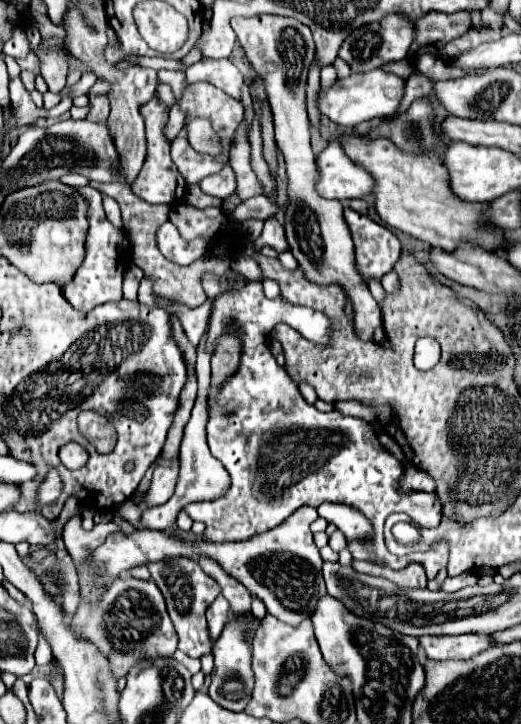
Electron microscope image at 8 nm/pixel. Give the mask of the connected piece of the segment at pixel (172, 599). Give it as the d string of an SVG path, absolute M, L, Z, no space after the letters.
M164 558L164 562L148 562L148 570L152 574L154 584L160 588L160 592L166 598L168 614L180 638L178 648L192 658L208 654L212 650L212 644L208 642L204 612L208 608L208 602L214 602L222 592L220 584L214 578L210 578L194 558Z

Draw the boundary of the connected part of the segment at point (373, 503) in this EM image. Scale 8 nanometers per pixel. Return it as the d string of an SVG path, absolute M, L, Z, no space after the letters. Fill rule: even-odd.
M248 284L246 288L236 290L236 292L227 291L215 301L212 322L210 322L210 330L208 330L208 340L206 340L206 352L214 354L218 338L222 338L230 328L236 328L238 338L242 342L242 358L240 358L238 370L224 382L224 386L208 388L208 424L206 424L208 446L210 446L210 452L214 454L214 458L218 458L222 462L222 466L228 470L232 484L222 498L216 498L210 502L192 502L184 508L192 520L206 524L202 538L208 538L208 542L242 542L242 540L252 538L254 534L266 532L266 530L282 524L294 510L298 510L304 504L320 506L322 502L336 502L336 504L348 504L348 506L360 510L372 524L370 548L348 548L356 560L374 558L376 562L380 562L392 570L400 570L412 562L418 562L428 570L428 580L432 580L438 574L438 570L446 568L446 562L448 562L448 576L458 576L468 570L484 568L484 554L488 554L488 526L484 526L484 518L478 518L472 524L458 524L452 520L442 520L442 524L440 524L440 502L438 502L436 494L426 494L426 492L400 494L398 492L398 478L404 472L404 466L378 444L378 438L368 422L342 416L336 410L332 410L328 414L318 412L314 406L310 406L304 400L298 386L292 384L292 380L288 378L288 372L276 364L276 358L272 356L272 352L268 348L268 334L274 330L276 324L281 322L298 330L310 342L316 342L320 346L330 344L334 326L326 314L292 304L284 298L268 300L262 292L262 284ZM412 520L420 522L424 528L424 530L420 530L422 540L416 544L416 550L432 548L430 544L444 538L444 542L448 542L448 546L450 546L450 560L448 560L448 546L444 542L438 542L434 546L434 550L430 550L426 554L418 552L418 554L410 554L404 558L394 556L396 550L402 550L402 546L394 546L392 527L398 522L410 523Z

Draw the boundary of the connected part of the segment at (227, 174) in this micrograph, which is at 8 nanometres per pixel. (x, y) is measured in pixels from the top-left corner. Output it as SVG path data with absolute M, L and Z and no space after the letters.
M224 166L224 170L220 170L220 174L212 174L212 176L202 178L200 188L204 194L224 200L236 190L236 174L230 166Z

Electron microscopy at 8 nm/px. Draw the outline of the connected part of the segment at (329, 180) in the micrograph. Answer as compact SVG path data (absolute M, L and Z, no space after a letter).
M330 142L326 150L316 156L318 180L316 192L322 198L364 198L372 190L372 176L344 154L338 142Z

